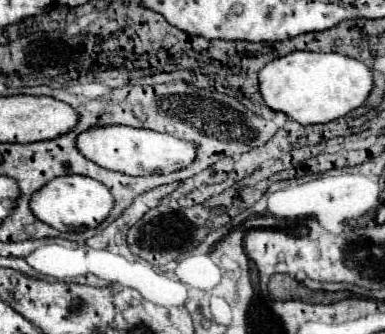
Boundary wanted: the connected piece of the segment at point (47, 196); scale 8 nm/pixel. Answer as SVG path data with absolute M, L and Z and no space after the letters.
M84 175L54 177L44 187L40 187L30 199L30 211L34 213L34 217L58 231L78 231L84 227L96 227L108 217L112 205L114 199L110 191L96 179Z

